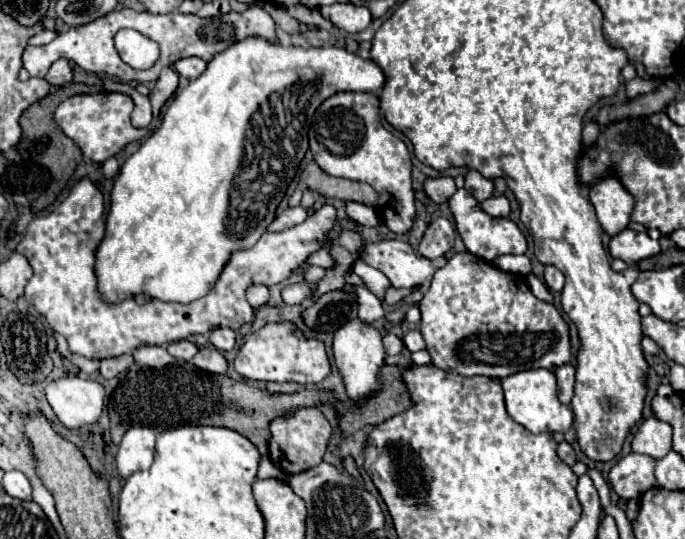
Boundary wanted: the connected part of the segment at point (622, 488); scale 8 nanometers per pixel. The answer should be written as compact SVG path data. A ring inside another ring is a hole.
M630 452L628 456L620 458L618 464L610 470L608 482L620 498L640 498L646 490L656 486L654 468L656 458Z

